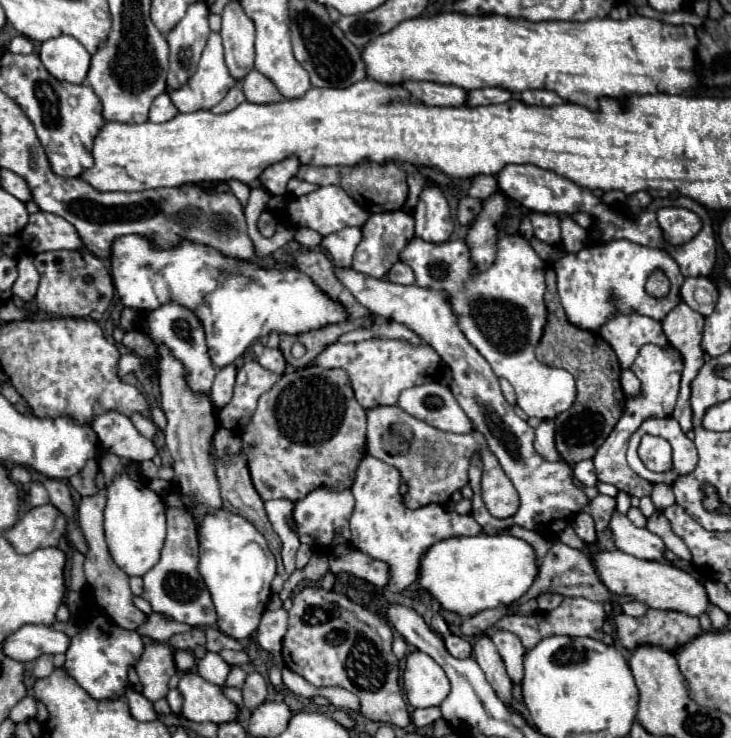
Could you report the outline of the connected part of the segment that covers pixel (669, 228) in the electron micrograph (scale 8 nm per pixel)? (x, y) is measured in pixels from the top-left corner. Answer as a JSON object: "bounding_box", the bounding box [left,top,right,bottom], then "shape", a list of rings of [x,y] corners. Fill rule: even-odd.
{"bounding_box":[657,208,701,244],"shape":[[[661,208],[657,220],[669,244],[683,244],[701,230],[699,216],[685,208]]]}

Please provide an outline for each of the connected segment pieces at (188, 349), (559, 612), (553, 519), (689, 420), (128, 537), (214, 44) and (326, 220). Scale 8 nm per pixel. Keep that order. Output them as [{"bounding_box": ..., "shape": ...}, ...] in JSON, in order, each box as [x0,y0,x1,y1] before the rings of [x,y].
[{"bounding_box":[141,302,215,398],"shape":[[[175,302],[165,304],[165,306],[149,312],[147,326],[143,326],[141,330],[155,346],[169,348],[169,352],[173,356],[177,356],[177,360],[181,360],[181,364],[185,364],[185,368],[189,368],[189,388],[193,388],[193,392],[205,392],[205,396],[211,398],[211,384],[215,380],[215,366],[213,366],[209,352],[207,352],[203,326],[193,316],[191,310],[187,310]]]},{"bounding_box":[485,598,605,650],"shape":[[[565,598],[551,612],[535,612],[531,616],[517,616],[517,614],[503,616],[501,620],[497,620],[497,624],[493,624],[493,628],[487,628],[485,634],[493,636],[493,632],[499,632],[499,630],[513,632],[515,636],[519,636],[523,646],[529,650],[529,648],[535,648],[543,638],[549,638],[549,636],[589,636],[589,638],[601,640],[603,638],[603,630],[601,630],[603,622],[605,622],[603,604],[597,604],[587,598]]]},{"bounding_box":[333,266,587,536],"shape":[[[333,266],[335,276],[349,288],[349,292],[355,296],[355,300],[369,308],[371,314],[381,316],[385,320],[399,322],[407,328],[411,328],[423,342],[427,342],[441,358],[443,362],[451,368],[451,392],[457,402],[461,402],[463,412],[473,420],[473,430],[481,432],[487,438],[487,446],[497,456],[501,468],[513,482],[515,490],[521,496],[521,508],[517,510],[515,516],[499,520],[489,514],[489,510],[483,504],[481,498],[481,488],[471,486],[475,496],[473,496],[473,510],[471,516],[483,526],[487,534],[497,534],[503,528],[509,528],[513,524],[519,524],[527,530],[535,530],[543,536],[557,536],[565,526],[573,522],[573,518],[587,506],[587,496],[573,486],[571,476],[573,470],[565,462],[547,462],[539,454],[535,454],[533,448],[533,428],[525,420],[521,420],[513,406],[505,400],[499,388],[499,378],[495,372],[489,368],[489,362],[469,344],[465,334],[461,332],[457,324],[457,314],[453,312],[449,304],[449,294],[433,288],[421,288],[417,284],[411,286],[401,286],[393,284],[389,280],[365,276],[353,268],[337,268]]]},{"bounding_box":[661,302,705,432],"shape":[[[685,302],[677,304],[677,308],[673,308],[673,312],[669,312],[667,318],[663,318],[663,322],[661,322],[669,344],[681,352],[683,362],[685,362],[685,370],[683,370],[683,376],[681,376],[681,390],[679,390],[677,406],[675,406],[675,412],[673,412],[673,418],[681,424],[683,432],[689,432],[693,428],[693,410],[689,408],[689,396],[691,396],[691,382],[695,380],[699,368],[703,366],[703,350],[699,346],[701,332],[703,332],[703,322],[705,322],[705,318],[701,314],[697,314],[695,310],[691,310]]]},{"bounding_box":[105,460,165,576],"shape":[[[125,460],[121,474],[107,488],[105,538],[115,564],[127,572],[127,576],[143,576],[159,560],[165,540],[165,510],[157,492],[153,492],[141,480],[133,480],[129,476],[129,466],[131,460]]]},{"bounding_box":[167,32,235,112],"shape":[[[211,32],[193,78],[187,82],[187,86],[179,90],[167,90],[167,94],[179,112],[197,112],[211,110],[233,86],[235,80],[229,76],[223,60],[221,36],[219,32]]]},{"bounding_box":[285,186,369,236],"shape":[[[321,186],[315,192],[305,194],[305,196],[297,196],[293,200],[291,200],[291,196],[287,196],[285,212],[289,218],[289,226],[311,228],[311,230],[319,232],[321,236],[337,232],[345,226],[363,226],[365,220],[369,220],[369,212],[365,212],[343,188],[337,188],[337,186]]]}]

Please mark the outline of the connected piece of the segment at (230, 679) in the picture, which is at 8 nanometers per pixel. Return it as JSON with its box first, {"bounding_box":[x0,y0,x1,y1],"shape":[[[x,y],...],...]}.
{"bounding_box":[227,666,247,688],"shape":[[[233,666],[231,672],[229,672],[229,676],[227,676],[227,686],[237,686],[237,688],[241,688],[243,682],[245,682],[245,676],[247,676],[247,674],[245,674],[239,666]]]}

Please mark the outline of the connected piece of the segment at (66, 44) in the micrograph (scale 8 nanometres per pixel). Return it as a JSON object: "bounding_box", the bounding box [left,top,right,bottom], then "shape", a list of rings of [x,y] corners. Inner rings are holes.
{"bounding_box":[39,36,91,84],"shape":[[[57,36],[39,46],[43,66],[61,82],[81,84],[89,70],[91,54],[73,36]]]}

